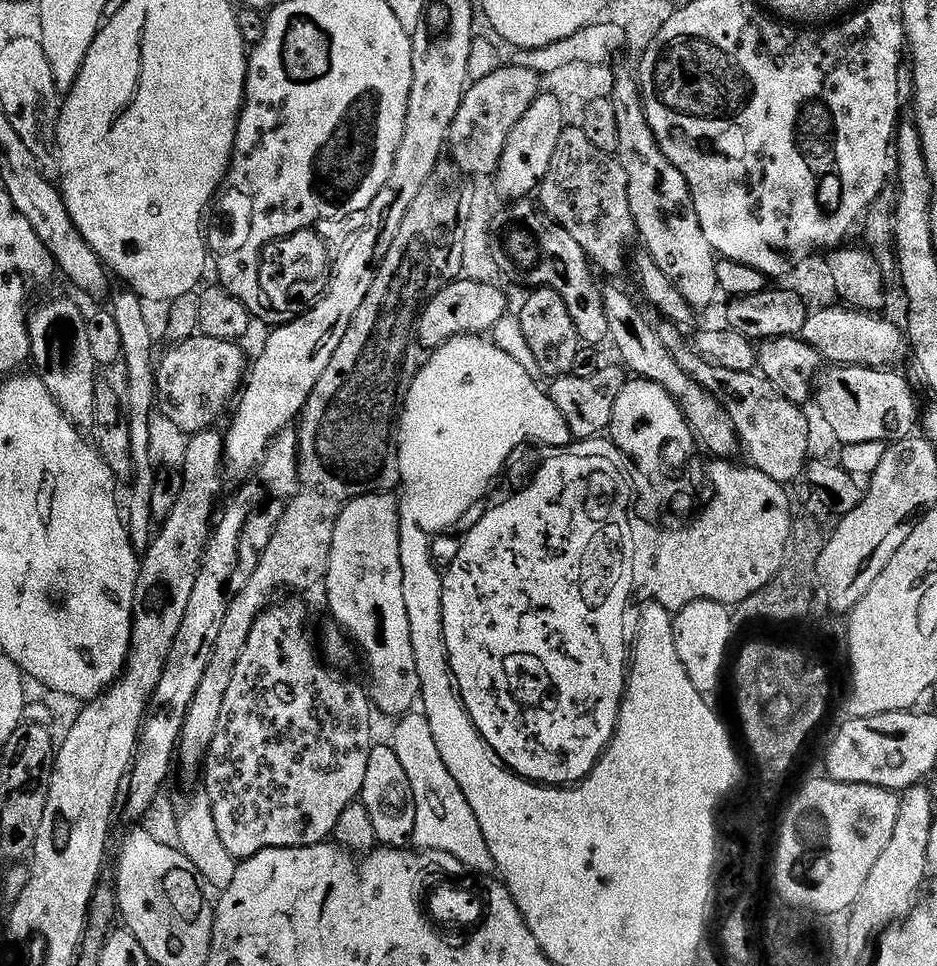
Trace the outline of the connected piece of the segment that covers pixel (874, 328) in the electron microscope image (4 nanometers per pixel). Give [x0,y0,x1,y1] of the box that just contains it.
[800,306,908,368]

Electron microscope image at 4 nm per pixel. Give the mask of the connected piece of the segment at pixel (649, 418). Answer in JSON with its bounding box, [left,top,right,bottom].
[610,378,674,471]

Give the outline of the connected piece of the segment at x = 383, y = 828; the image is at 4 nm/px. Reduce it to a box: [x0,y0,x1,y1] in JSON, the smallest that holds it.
[362,743,416,846]

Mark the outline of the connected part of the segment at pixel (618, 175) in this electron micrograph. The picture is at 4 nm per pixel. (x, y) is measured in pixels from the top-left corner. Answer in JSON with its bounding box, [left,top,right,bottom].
[538,127,637,272]

